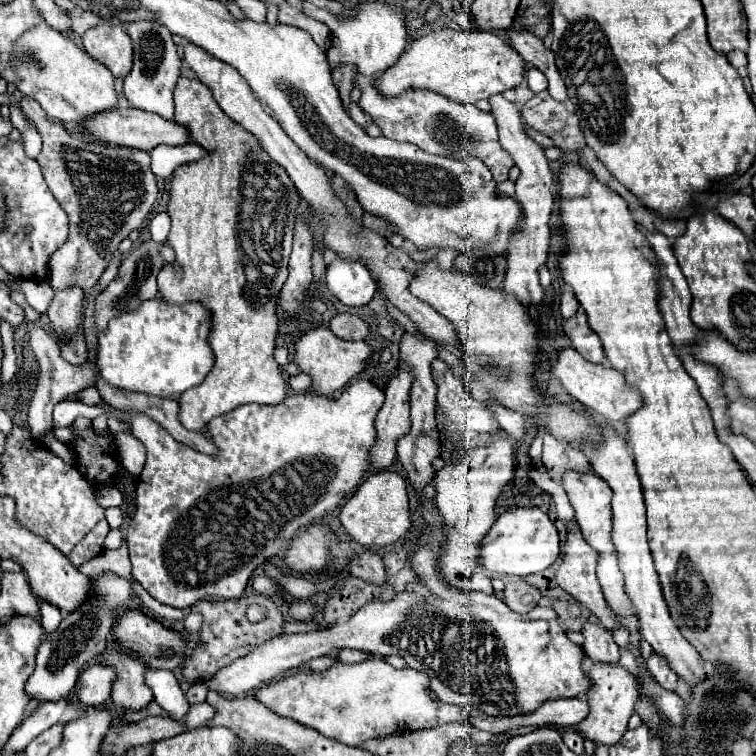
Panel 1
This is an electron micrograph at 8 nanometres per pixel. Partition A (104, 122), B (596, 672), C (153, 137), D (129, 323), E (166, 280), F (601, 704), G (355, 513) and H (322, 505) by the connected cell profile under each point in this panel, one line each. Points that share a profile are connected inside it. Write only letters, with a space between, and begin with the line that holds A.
A C
B F
D
E
G
H

